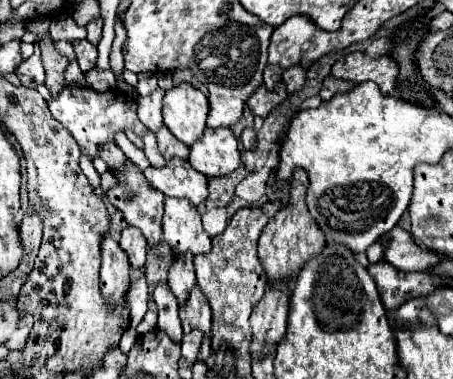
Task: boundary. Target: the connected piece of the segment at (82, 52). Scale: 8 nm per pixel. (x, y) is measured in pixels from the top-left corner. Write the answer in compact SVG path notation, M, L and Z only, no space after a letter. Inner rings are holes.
M72 40L74 52L76 52L76 60L80 64L82 72L88 72L94 68L96 64L96 46L92 46L88 40Z

